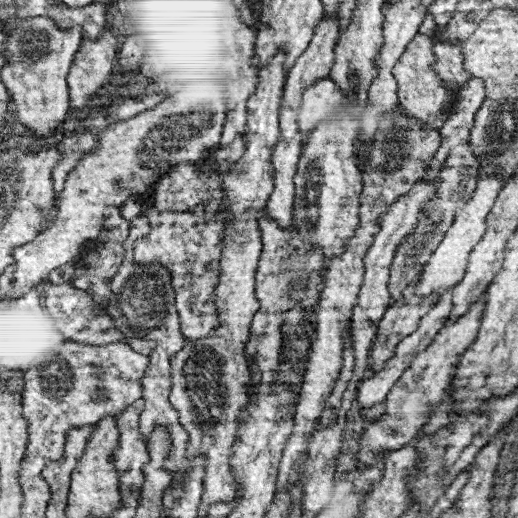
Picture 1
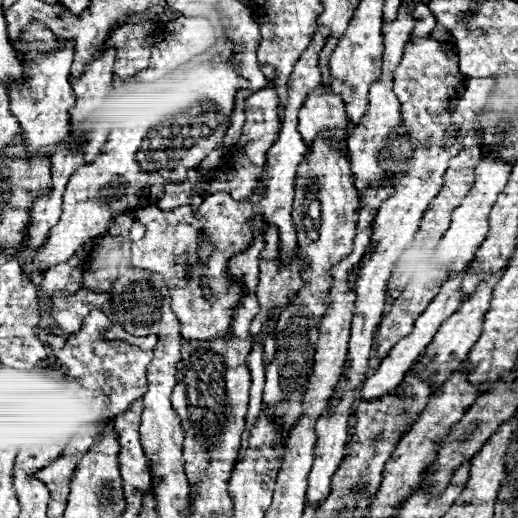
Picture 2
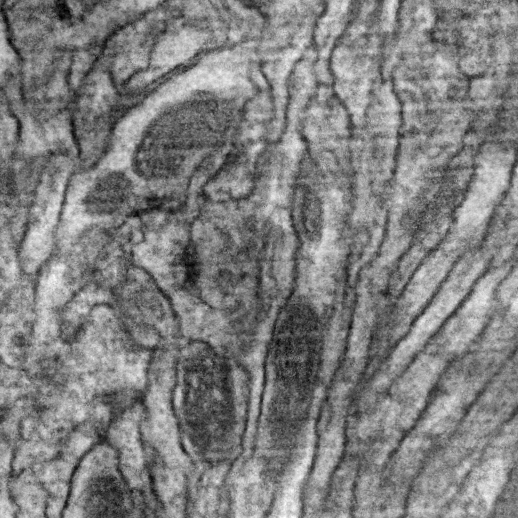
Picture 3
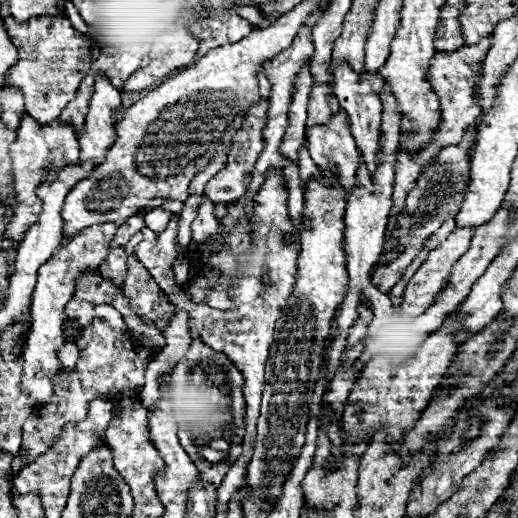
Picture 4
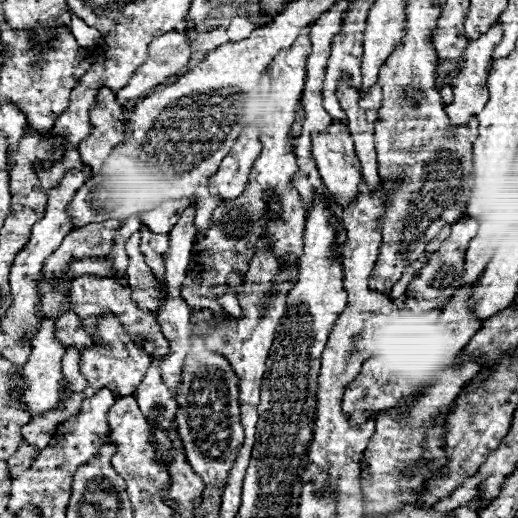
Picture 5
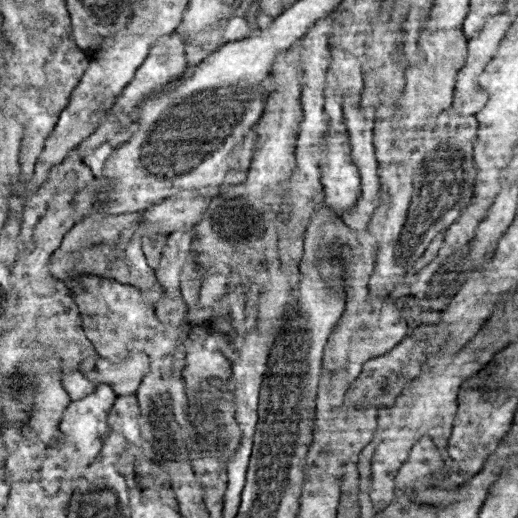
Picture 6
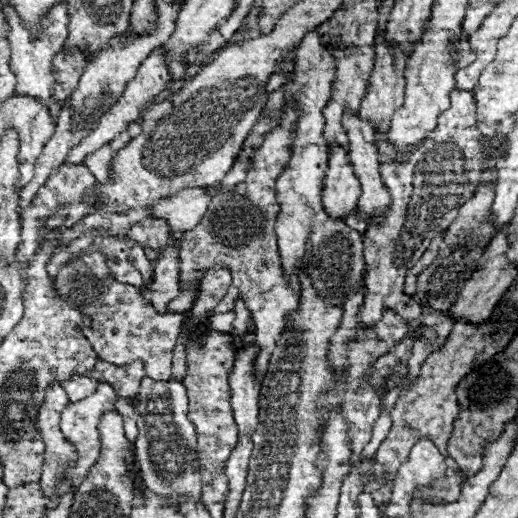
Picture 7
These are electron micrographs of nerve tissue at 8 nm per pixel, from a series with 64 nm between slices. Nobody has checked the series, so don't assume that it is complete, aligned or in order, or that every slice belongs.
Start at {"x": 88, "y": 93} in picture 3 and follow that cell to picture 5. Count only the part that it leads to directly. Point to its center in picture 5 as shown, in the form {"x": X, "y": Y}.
{"x": 108, "y": 117}

